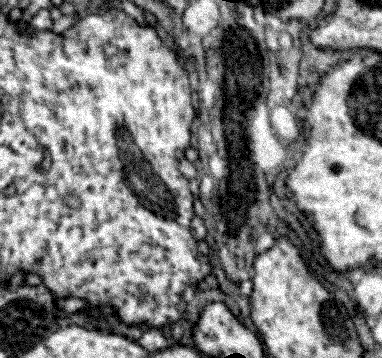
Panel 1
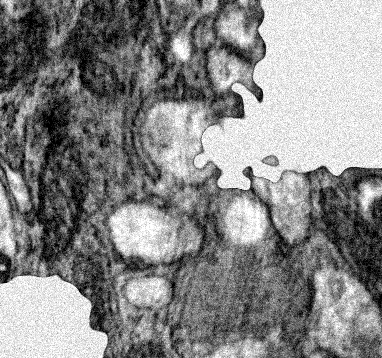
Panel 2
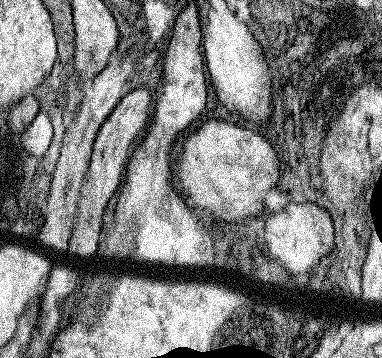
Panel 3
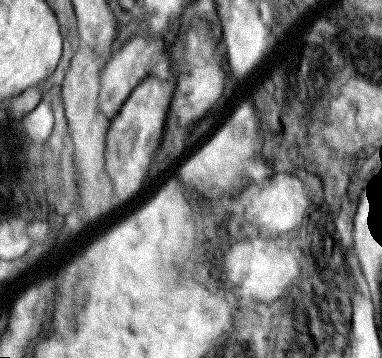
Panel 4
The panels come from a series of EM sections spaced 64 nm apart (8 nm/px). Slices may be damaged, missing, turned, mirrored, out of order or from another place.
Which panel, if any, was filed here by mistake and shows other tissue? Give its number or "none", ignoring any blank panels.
1

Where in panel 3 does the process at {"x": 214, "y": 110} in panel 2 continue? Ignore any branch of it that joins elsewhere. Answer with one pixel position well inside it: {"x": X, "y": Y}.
{"x": 232, "y": 169}

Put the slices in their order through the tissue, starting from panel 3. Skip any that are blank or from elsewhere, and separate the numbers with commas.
3, 4, 2

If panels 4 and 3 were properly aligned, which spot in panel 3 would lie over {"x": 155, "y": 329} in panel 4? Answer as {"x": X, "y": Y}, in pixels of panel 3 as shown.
{"x": 173, "y": 300}

